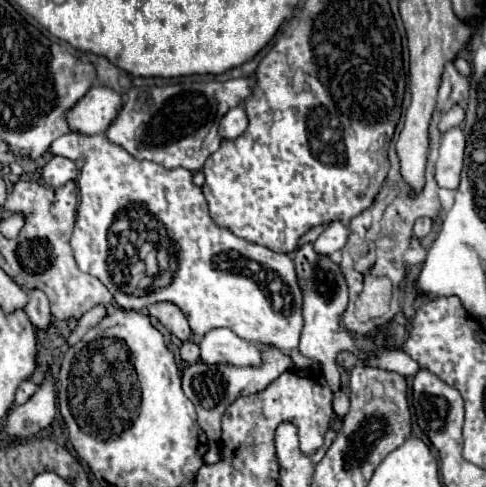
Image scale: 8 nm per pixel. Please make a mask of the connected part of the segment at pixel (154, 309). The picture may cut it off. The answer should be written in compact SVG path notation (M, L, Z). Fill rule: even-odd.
M159 302L159 304L151 304L147 310L149 310L149 316L157 318L179 340L185 342L185 340L191 338L191 328L189 328L183 312L175 304L171 304L171 302Z

